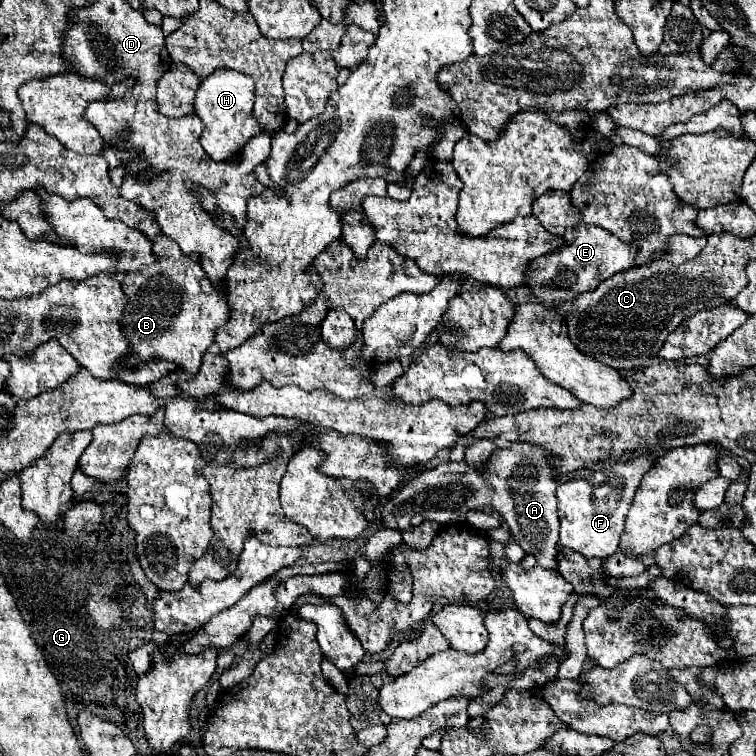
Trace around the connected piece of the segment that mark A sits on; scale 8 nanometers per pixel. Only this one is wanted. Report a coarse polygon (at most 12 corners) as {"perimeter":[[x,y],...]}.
{"perimeter":[[515,440],[483,470],[417,474],[381,508],[387,528],[461,524],[489,506],[539,566],[559,540],[557,456]]}

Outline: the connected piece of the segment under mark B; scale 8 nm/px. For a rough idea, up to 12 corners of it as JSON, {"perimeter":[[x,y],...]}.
{"perimeter":[[167,236],[155,262],[127,272],[121,324],[133,368],[169,360],[179,368],[143,386],[181,396],[215,332],[227,296],[199,256]]}

